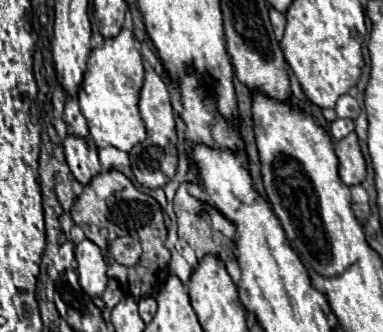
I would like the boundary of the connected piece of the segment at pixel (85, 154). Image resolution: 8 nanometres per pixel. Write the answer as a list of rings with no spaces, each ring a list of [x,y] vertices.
[[[67,134],[67,138],[63,140],[63,148],[69,170],[81,184],[87,184],[97,172],[101,172],[98,148],[85,138]]]

